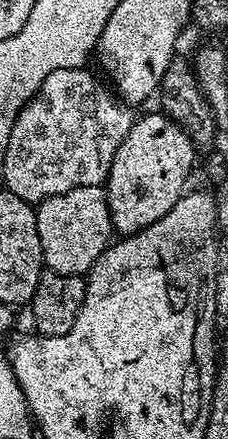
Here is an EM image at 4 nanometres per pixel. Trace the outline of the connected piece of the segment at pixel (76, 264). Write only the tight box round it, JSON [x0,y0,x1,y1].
[36,185,112,277]

